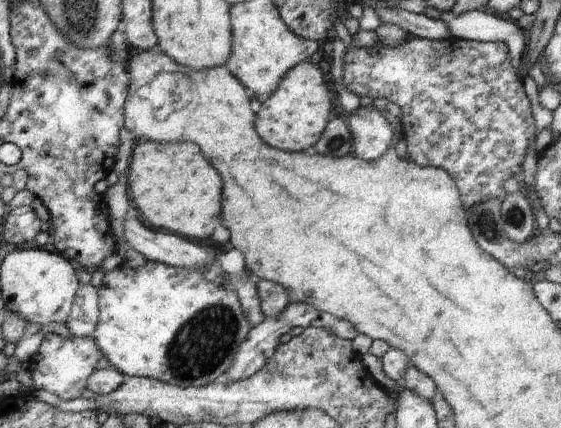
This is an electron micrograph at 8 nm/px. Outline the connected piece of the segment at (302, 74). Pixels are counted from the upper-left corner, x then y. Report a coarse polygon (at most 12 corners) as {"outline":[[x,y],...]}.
{"outline":[[325,65],[293,68],[262,99],[257,126],[276,148],[316,146],[334,118]]}

